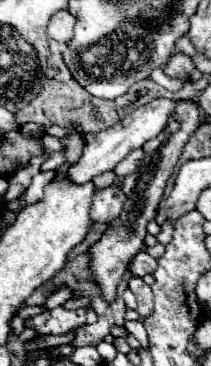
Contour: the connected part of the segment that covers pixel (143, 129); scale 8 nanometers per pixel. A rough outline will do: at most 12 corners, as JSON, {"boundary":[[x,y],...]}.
{"boundary":[[156,98],[84,148],[68,170],[76,184],[114,170],[156,138],[176,100]]}

